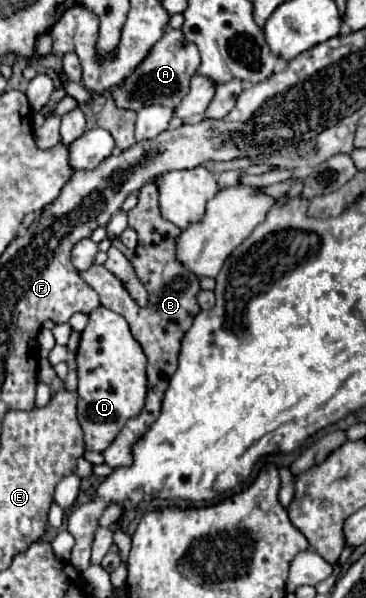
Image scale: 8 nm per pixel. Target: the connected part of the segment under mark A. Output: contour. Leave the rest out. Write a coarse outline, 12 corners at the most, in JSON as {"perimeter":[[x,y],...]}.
{"perimeter":[[169,30],[115,88],[121,108],[177,108],[199,50]]}

